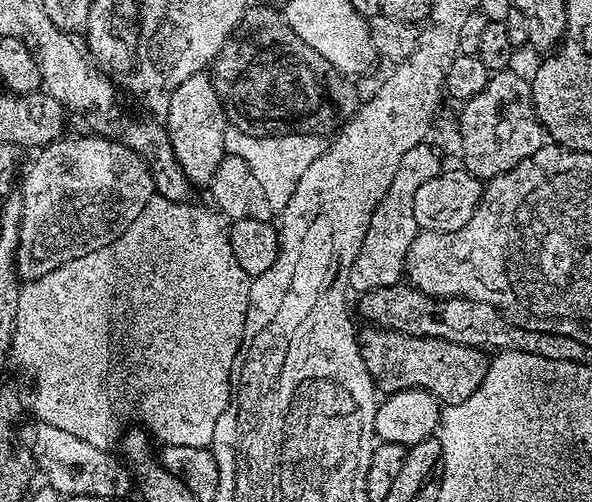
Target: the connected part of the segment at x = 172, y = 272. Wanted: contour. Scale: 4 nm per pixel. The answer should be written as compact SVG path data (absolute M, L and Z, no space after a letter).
M153 195L152 200L146 202L139 211L131 217L131 220L127 227L123 229L125 232L122 233L117 240L116 237L109 239L108 244L102 246L102 250L91 252L82 258L74 258L70 262L66 262L62 266L50 270L48 274L37 280L29 280L21 283L20 293L18 294L18 318L16 319L16 329L14 330L14 338L12 339L11 359L14 361L15 367L17 364L17 366L36 383L36 389L32 392L32 404L30 400L30 412L32 408L33 414L36 415L33 417L35 417L37 421L58 426L58 430L70 430L70 434L83 436L86 442L104 446L112 446L115 440L117 443L117 441L121 439L122 429L135 422L148 433L149 437L156 439L157 436L157 438L160 439L159 443L161 445L169 444L170 446L198 446L199 448L207 448L211 445L212 439L214 438L214 426L218 426L218 418L222 418L222 410L226 410L226 406L232 397L232 367L234 366L234 358L240 349L242 334L246 326L250 277L244 273L242 266L238 266L238 262L234 262L234 260L212 260L212 248L196 248L196 228L192 228L192 220L176 220L176 204L172 200L167 200L165 204L160 204L160 196Z

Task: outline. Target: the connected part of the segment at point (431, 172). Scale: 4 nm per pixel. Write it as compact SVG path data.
M425 142L402 154L402 162L398 162L398 174L394 174L390 190L386 190L374 210L366 238L362 238L362 250L358 250L358 258L354 258L354 266L350 266L348 271L348 286L353 293L363 294L370 290L389 288L405 279L408 251L418 231L420 187L442 170L442 164L430 145Z

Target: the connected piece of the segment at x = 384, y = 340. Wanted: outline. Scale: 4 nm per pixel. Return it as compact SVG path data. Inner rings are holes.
M375 326L361 327L358 339L362 362L366 362L370 378L384 394L420 388L428 391L441 405L461 404L478 390L478 386L482 386L486 378L489 357L481 349L471 348L468 344L411 336Z

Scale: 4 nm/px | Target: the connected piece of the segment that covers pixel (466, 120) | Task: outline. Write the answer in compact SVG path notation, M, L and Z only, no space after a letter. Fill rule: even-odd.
M516 70L491 73L485 88L463 101L461 108L464 108L460 112L460 156L464 159L463 171L469 176L476 176L480 181L487 182L495 176L514 170L518 162L538 154L546 142L546 129L536 117L529 77L519 76Z

